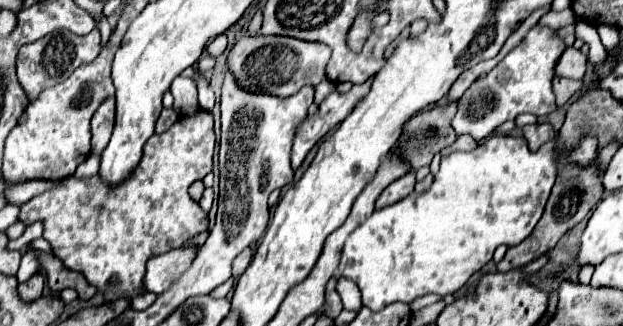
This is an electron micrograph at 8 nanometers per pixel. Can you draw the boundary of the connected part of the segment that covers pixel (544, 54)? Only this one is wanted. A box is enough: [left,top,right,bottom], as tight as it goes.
[452,25,566,143]

